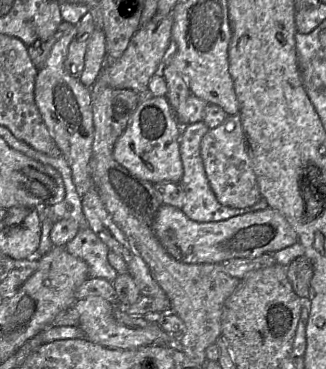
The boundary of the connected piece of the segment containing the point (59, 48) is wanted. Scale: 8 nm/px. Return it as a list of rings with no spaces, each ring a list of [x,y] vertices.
[[[77,26],[53,45],[51,52],[35,79],[34,98],[48,131],[72,170],[78,193],[83,197],[94,185],[90,160],[93,154],[94,123],[91,90],[65,69],[70,43],[77,34]]]

